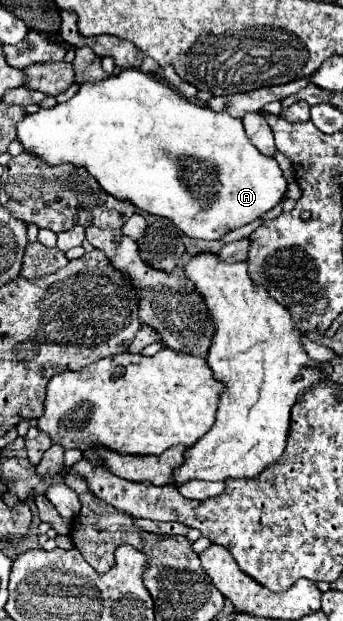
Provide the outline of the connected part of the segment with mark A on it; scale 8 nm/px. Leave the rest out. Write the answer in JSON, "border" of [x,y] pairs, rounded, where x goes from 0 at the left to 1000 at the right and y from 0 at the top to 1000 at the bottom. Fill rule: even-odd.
{"border":[[[359,113],[353,119],[335,119],[335,122],[318,122],[312,129],[294,129],[294,132],[277,132],[277,135],[259,135],[259,132],[242,132],[236,142],[224,145],[224,151],[195,161],[195,164],[178,164],[166,167],[160,174],[149,177],[131,177],[120,174],[114,180],[102,184],[79,184],[55,203],[50,203],[50,225],[67,232],[73,242],[90,242],[102,245],[108,251],[120,251],[137,264],[149,267],[166,267],[166,264],[184,264],[184,261],[207,261],[219,267],[248,267],[259,274],[259,280],[271,287],[283,287],[283,293],[294,296],[294,303],[324,316],[335,319],[353,319],[353,322],[376,322],[388,325],[399,335],[434,341],[434,345],[452,345],[452,348],[481,348],[493,351],[522,370],[534,370],[545,380],[557,383],[586,383],[586,386],[638,386],[650,383],[662,374],[685,370],[685,367],[703,367],[749,351],[761,351],[773,341],[784,341],[790,335],[802,335],[825,316],[831,316],[831,306],[837,306],[837,293],[825,287],[825,277],[813,271],[813,264],[802,261],[802,254],[784,254],[784,251],[767,251],[738,232],[732,225],[720,222],[714,209],[708,209],[708,200],[697,190],[679,190],[668,187],[662,180],[621,180],[615,174],[603,171],[574,171],[574,164],[557,164],[545,158],[528,158],[528,151],[516,151],[504,142],[493,142],[475,129],[440,122],[440,119],[417,119],[411,113]]]}

